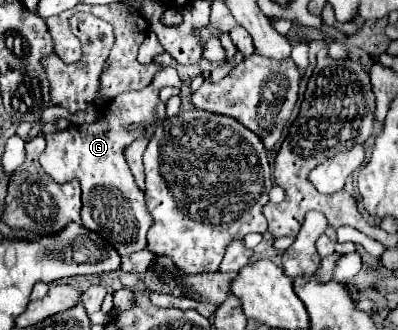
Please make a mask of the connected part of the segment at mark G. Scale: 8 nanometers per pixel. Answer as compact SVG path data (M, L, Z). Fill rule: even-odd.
M161 68L153 82L147 88L125 92L113 98L103 118L95 124L79 124L69 126L61 130L59 134L47 134L47 148L41 154L39 162L43 170L53 180L73 180L77 178L81 182L83 190L83 208L81 208L81 220L89 230L99 232L121 256L139 252L147 246L147 230L149 224L153 224L149 210L145 208L145 194L135 184L135 178L123 158L123 150L127 144L131 144L135 138L143 134L143 130L127 132L125 126L129 124L149 124L153 120L165 118L165 104L159 100L159 90L163 86L181 86L181 80L177 76L175 68Z

